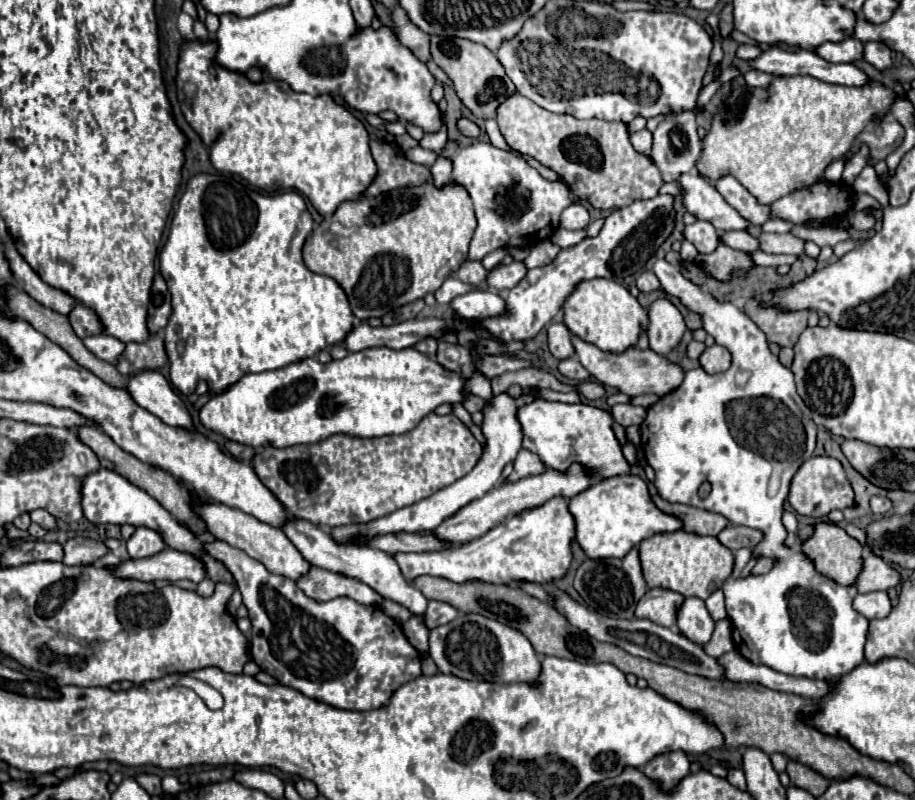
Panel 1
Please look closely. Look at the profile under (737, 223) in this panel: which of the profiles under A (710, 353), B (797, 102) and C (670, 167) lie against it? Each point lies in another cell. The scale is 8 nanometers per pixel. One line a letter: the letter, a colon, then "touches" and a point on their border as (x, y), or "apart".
A: apart
B: touches (699, 174)
C: touches (682, 174)

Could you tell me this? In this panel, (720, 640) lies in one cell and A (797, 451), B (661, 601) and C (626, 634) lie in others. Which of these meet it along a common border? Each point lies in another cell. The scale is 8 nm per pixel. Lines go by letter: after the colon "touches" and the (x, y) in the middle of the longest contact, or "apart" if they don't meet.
A: touches (732, 632)
B: apart
C: touches (707, 653)

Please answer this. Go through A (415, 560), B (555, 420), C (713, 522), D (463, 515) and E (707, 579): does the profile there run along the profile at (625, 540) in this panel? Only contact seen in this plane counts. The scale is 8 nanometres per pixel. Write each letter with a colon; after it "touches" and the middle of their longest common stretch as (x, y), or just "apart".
A: touches (573, 520)
B: touches (612, 475)
C: touches (661, 510)
D: touches (581, 491)
E: touches (657, 533)

